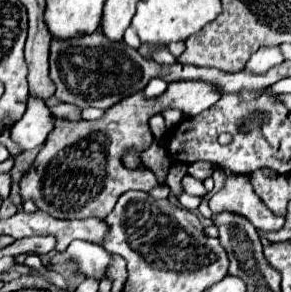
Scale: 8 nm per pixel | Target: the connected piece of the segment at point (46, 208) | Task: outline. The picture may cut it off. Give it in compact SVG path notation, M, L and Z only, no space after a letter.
M179 80L171 82L157 98L145 98L143 92L131 94L105 110L105 114L93 122L71 122L67 118L55 118L53 130L39 150L37 160L21 180L23 200L33 198L39 210L63 220L81 220L89 216L105 218L121 194L129 190L147 192L157 186L155 174L151 170L127 170L121 164L123 152L151 146L153 134L149 128L149 118L165 108L179 109L185 117L195 116L211 108L219 96L221 90L209 82Z

